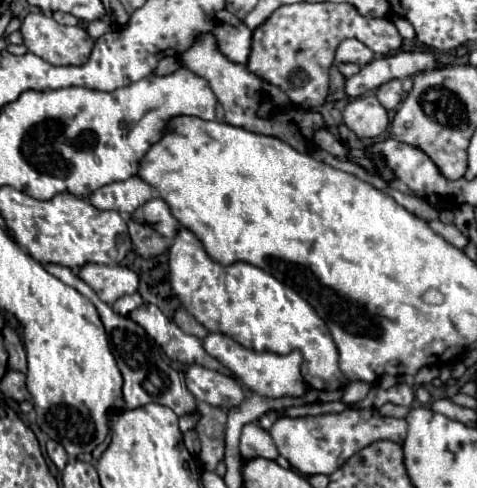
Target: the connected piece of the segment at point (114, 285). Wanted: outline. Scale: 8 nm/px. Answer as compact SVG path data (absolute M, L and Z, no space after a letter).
M87 263L79 269L77 277L83 279L107 305L113 305L123 295L135 293L139 285L139 277L121 265Z

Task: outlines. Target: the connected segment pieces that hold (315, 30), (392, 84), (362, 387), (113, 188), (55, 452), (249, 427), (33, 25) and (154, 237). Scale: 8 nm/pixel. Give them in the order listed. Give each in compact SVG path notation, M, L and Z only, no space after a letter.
M297 3L279 7L263 25L253 31L247 69L259 79L283 89L301 109L317 109L329 91L329 67L335 49L343 39L355 37L377 55L391 55L401 49L401 35L391 19L361 17L349 3Z
M393 79L393 81L387 81L383 83L379 89L377 89L377 99L381 101L381 105L385 109L395 109L401 99L403 99L403 87L401 87L401 81L399 79Z
M355 381L355 383L349 383L341 401L343 401L345 405L357 403L357 401L361 401L361 399L367 395L367 391L369 391L369 389L371 389L371 385L369 385L369 383L365 383L365 381Z
M129 177L127 181L109 183L97 189L95 193L91 193L89 203L97 209L111 209L127 217L129 213L133 213L133 209L141 207L149 199L153 199L153 187L139 177Z
M47 441L47 455L49 455L49 459L55 463L55 467L59 469L59 471L63 471L63 467L67 465L67 453L65 453L65 449L63 449L63 445L59 445L57 441Z
M247 423L241 433L241 457L265 457L265 459L277 459L277 447L271 439L271 435L257 423Z
M29 13L21 25L21 33L27 49L51 65L83 65L89 59L91 49L95 45L95 39L87 33L87 29L79 25L59 25L53 17L45 17L43 13Z
M133 221L127 223L129 225L129 235L135 247L135 253L141 255L143 259L151 259L161 255L163 251L167 251L167 243L159 233L153 233L153 229L149 229L149 225L137 225Z

